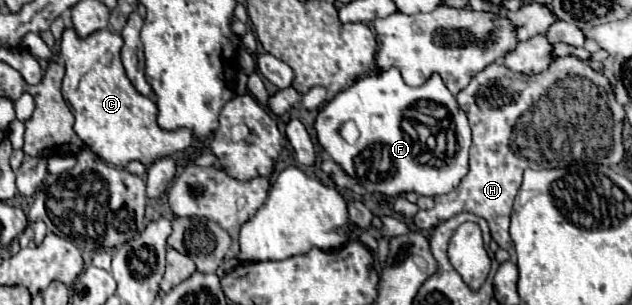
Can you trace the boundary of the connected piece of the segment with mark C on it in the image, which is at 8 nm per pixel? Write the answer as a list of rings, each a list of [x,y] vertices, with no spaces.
[[[73,28],[63,32],[61,56],[65,60],[63,98],[71,106],[75,116],[77,136],[107,164],[125,166],[137,160],[145,166],[151,162],[187,150],[191,144],[189,130],[165,132],[157,126],[157,106],[151,98],[139,94],[129,82],[121,64],[123,40],[109,30],[93,32],[87,38],[79,38]]]

